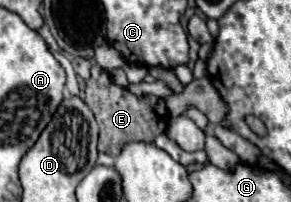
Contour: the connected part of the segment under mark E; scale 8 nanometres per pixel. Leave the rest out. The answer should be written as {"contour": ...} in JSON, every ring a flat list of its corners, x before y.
{"contour":[[86,82,86,100,84,100,90,110,96,116,96,122,100,126,100,142,98,142,98,150,106,152,110,156,118,156,118,152,122,150,124,144,128,142,152,142,158,134,162,134,166,130,166,122,168,122,168,110,162,98,156,96,134,96,130,92,126,92,122,86,114,84,110,86,110,90,98,90,98,86,94,86,94,94,90,94,90,82]]}

